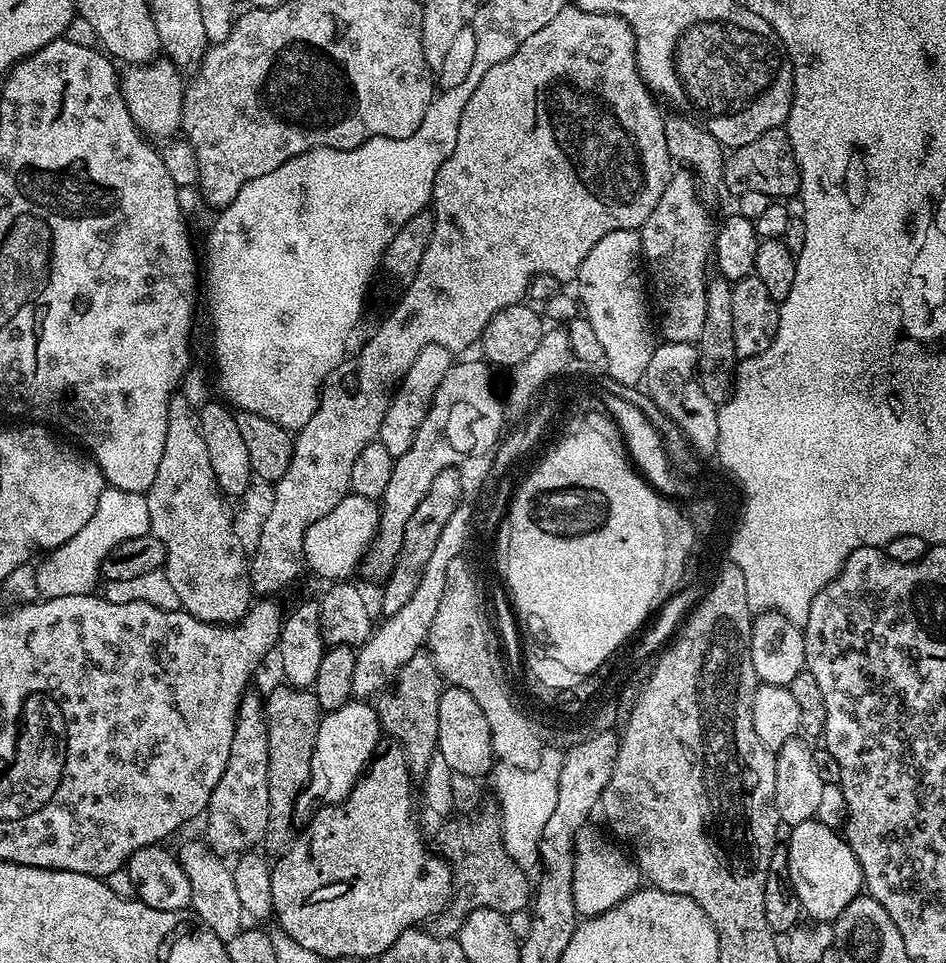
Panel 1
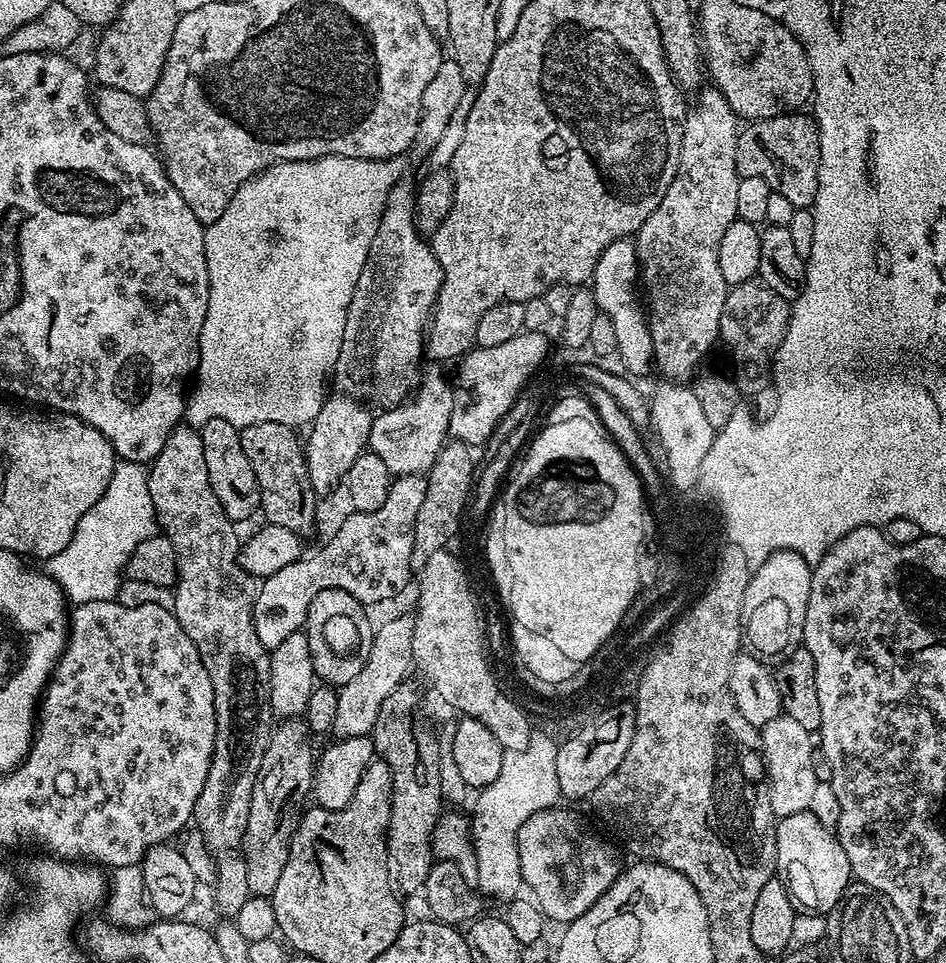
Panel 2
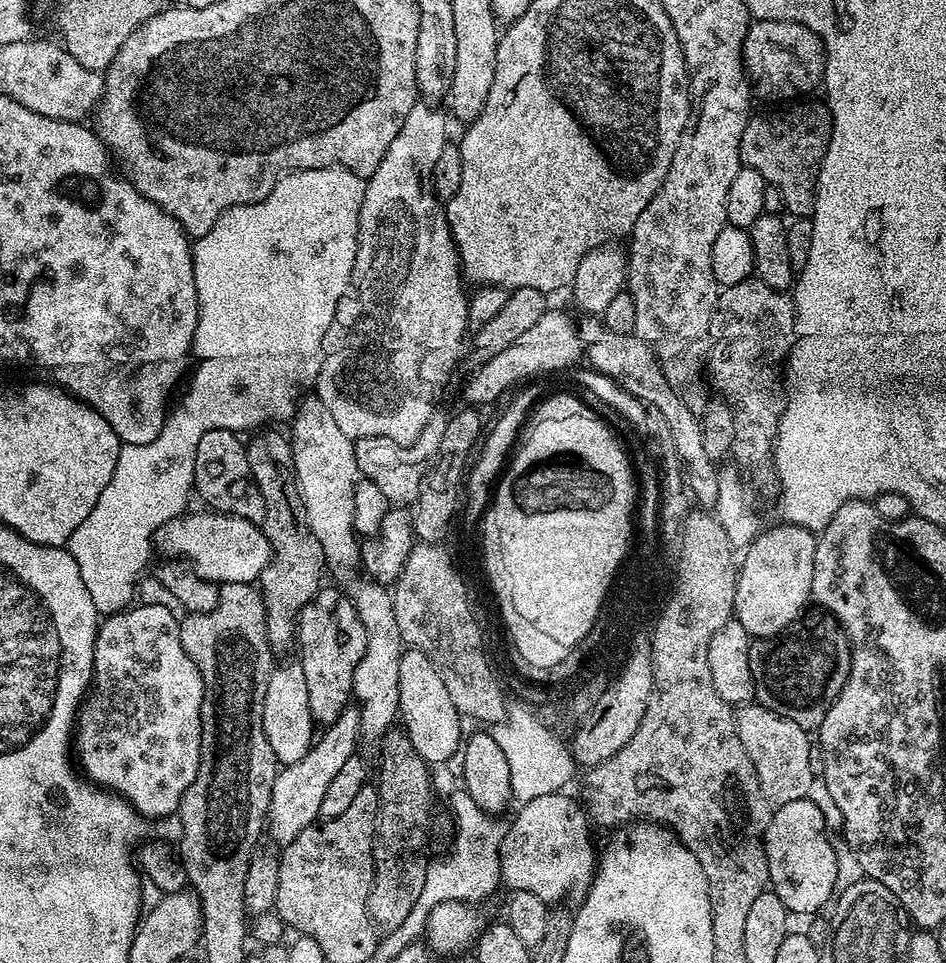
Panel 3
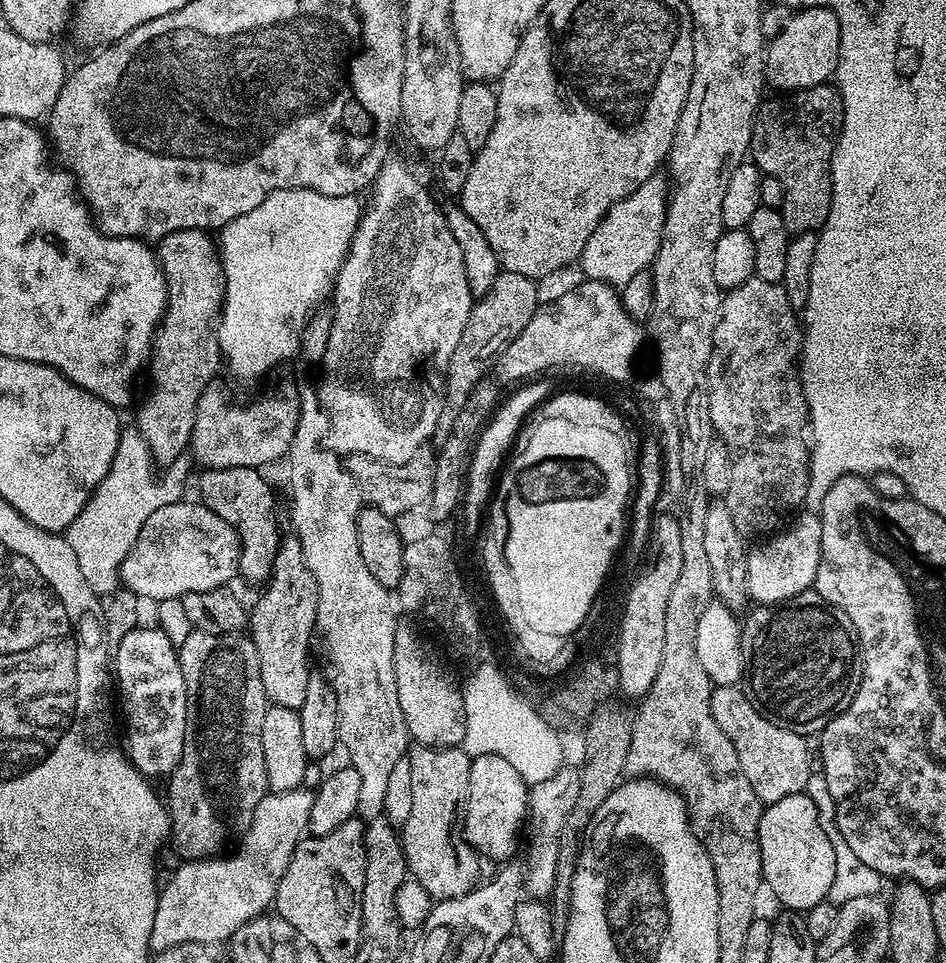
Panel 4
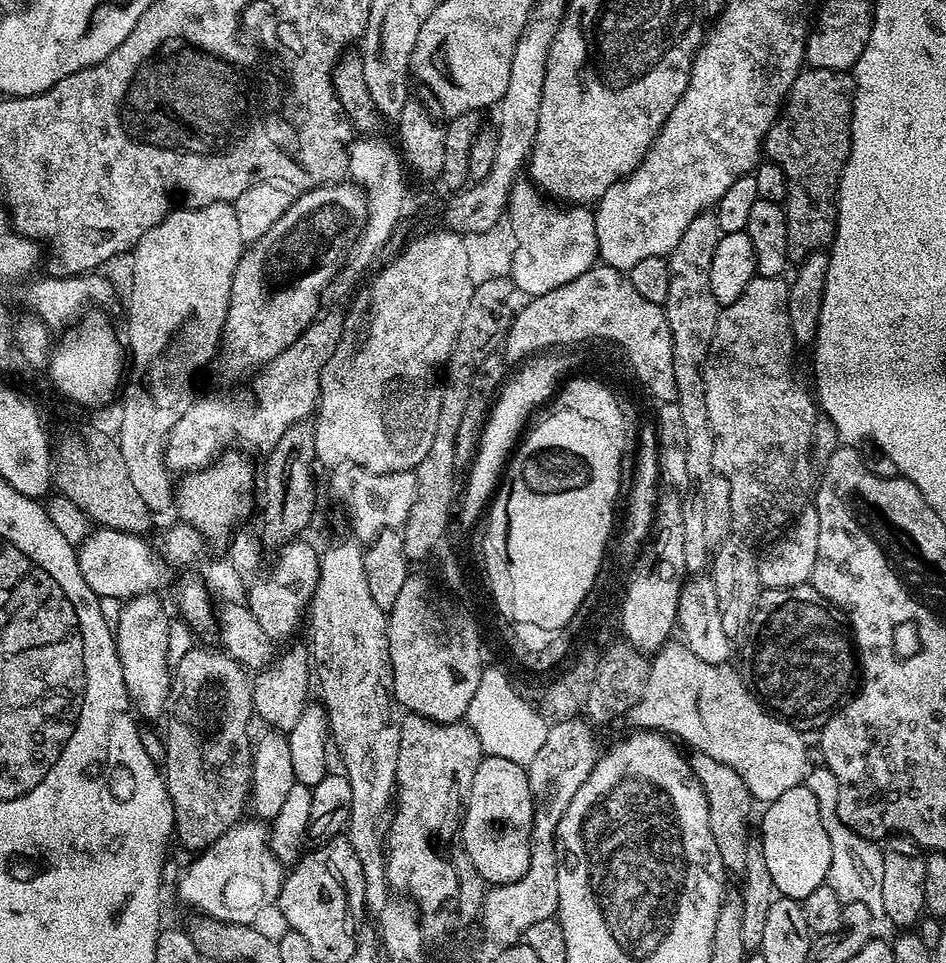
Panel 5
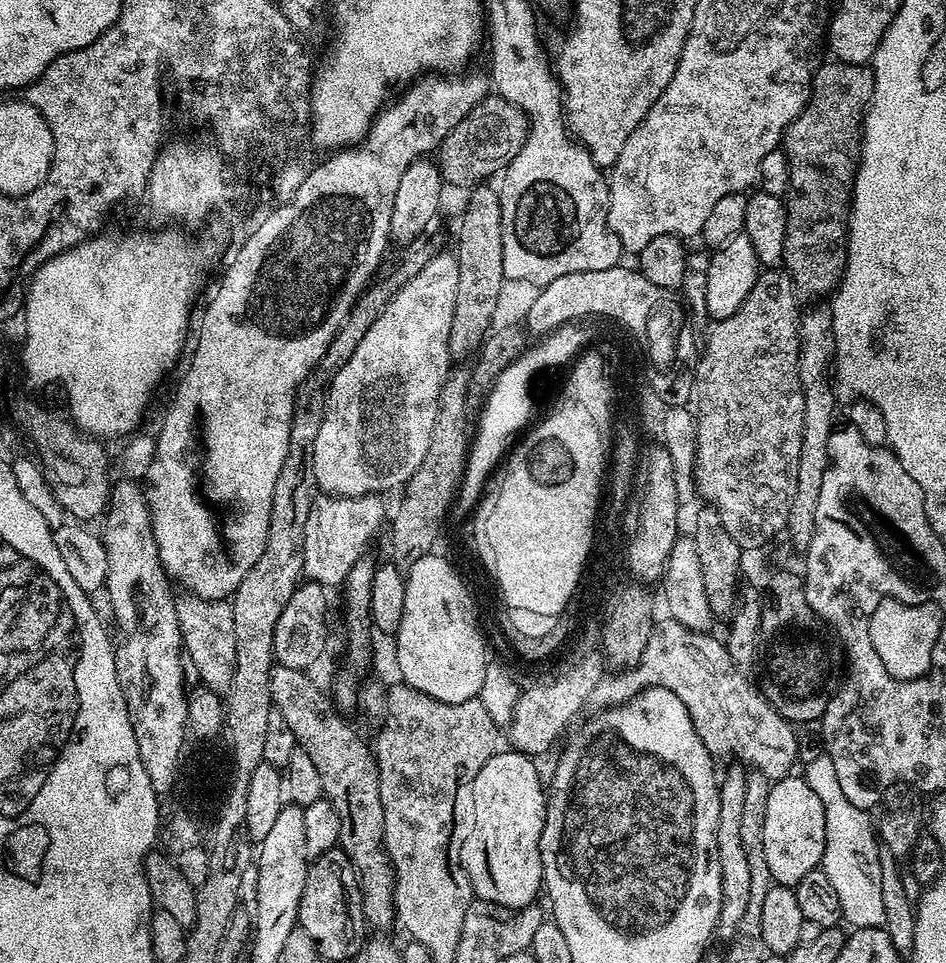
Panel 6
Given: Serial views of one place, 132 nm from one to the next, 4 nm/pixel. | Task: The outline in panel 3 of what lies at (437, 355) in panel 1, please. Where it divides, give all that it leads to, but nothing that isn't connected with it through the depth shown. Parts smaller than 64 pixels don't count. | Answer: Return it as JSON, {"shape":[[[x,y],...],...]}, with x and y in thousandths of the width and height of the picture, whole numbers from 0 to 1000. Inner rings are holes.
{"shape":[[[458,431],[455,439],[448,443],[448,450],[441,455],[440,460],[434,464],[404,453],[382,453],[375,458],[374,476],[381,494],[395,501],[395,505],[401,505],[404,508],[404,513],[408,513],[411,524],[431,525],[442,517],[444,503],[450,493],[450,482],[447,482],[447,478],[452,472],[453,477],[462,468],[465,450],[468,449],[475,437],[473,431],[465,431]]]}

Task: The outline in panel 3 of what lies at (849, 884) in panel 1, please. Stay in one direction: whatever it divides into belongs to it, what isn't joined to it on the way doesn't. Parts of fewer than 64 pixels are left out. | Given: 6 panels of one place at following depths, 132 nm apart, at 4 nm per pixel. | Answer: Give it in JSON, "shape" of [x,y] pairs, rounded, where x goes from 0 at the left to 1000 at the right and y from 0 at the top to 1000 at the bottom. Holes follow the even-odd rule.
{"shape":[[[853,829],[831,833],[817,842],[808,867],[812,896],[812,917],[831,940],[834,948],[857,952],[871,938],[881,934],[886,912],[882,879],[871,860],[869,841]]]}

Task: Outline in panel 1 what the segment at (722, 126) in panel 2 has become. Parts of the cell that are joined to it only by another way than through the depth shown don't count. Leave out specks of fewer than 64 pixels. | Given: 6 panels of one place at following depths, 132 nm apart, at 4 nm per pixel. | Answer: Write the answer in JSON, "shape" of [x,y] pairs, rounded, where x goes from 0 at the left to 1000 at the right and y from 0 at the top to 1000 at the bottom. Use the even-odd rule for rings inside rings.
{"shape":[[[715,177],[711,178],[710,184],[704,189],[704,197],[700,197],[700,206],[696,206],[696,214],[691,214],[691,218],[687,218],[687,226],[683,226],[683,231],[677,234],[674,240],[677,242],[677,250],[681,256],[681,273],[683,275],[683,287],[687,292],[687,303],[691,308],[691,324],[696,329],[696,345],[705,355],[725,355],[726,357],[736,357],[742,347],[742,337],[746,335],[746,301],[751,290],[751,271],[755,266],[755,254],[757,251],[758,234],[753,233],[753,224],[744,217],[744,212],[740,209],[740,204],[736,200],[736,191],[738,187],[730,178]]]}

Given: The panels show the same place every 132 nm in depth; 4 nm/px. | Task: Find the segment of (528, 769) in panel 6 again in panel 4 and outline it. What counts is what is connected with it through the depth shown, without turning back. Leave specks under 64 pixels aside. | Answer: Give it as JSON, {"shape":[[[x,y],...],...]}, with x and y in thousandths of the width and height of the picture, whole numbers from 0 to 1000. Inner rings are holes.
{"shape":[[[510,783],[497,795],[497,820],[490,835],[490,867],[513,894],[537,895],[545,885],[545,871],[556,856],[560,815],[526,783]]]}

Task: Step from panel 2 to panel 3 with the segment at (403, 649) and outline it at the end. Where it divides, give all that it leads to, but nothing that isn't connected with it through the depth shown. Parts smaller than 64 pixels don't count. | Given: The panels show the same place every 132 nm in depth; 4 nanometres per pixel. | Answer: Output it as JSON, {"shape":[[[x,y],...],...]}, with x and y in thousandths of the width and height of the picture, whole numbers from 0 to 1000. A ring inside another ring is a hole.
{"shape":[[[369,733],[362,737],[362,741],[357,741],[357,750],[346,753],[339,760],[342,761],[333,765],[330,776],[318,789],[299,794],[290,808],[281,856],[285,864],[288,860],[288,868],[293,872],[293,877],[311,874],[311,870],[315,870],[315,866],[319,866],[323,858],[335,855],[340,829],[345,826],[349,812],[353,812],[357,800],[362,800],[362,794],[366,792],[366,787],[377,784],[376,772],[383,768],[379,734]]]}

